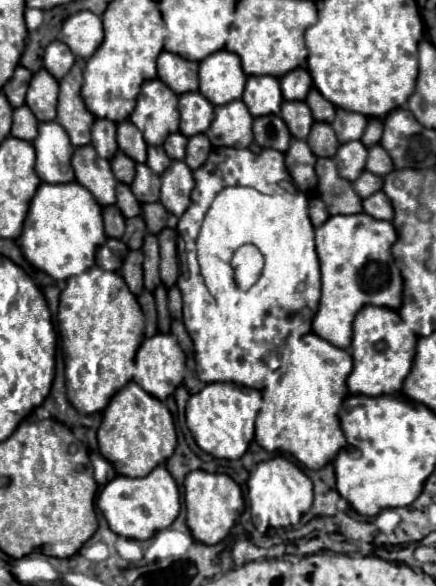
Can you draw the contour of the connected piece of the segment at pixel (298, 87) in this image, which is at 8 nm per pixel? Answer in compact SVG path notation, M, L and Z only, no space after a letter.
M295 68L285 76L281 76L279 82L281 82L281 92L285 100L305 100L307 92L313 86L313 80L307 68Z

